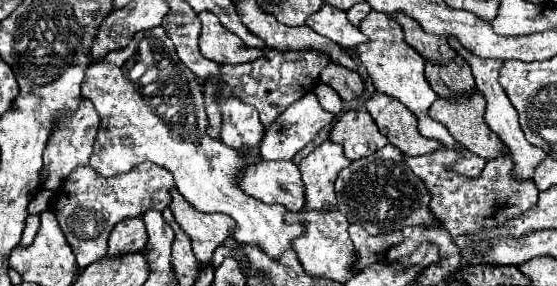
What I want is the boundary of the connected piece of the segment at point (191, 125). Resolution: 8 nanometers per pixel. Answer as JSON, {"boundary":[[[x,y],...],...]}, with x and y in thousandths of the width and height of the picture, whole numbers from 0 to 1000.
{"boundary":[[[289,91],[246,112],[235,154],[196,182],[181,217],[153,252],[145,329],[153,350],[167,357],[181,413],[160,580],[174,601],[174,615],[206,615],[232,601],[253,566],[278,566],[314,615],[318,664],[357,741],[397,741],[415,755],[425,776],[422,839],[429,853],[458,853],[479,895],[501,909],[512,874],[526,867],[526,832],[537,832],[548,811],[548,783],[515,783],[515,727],[504,713],[483,720],[447,692],[443,678],[433,678],[422,643],[422,608],[436,587],[436,559],[422,545],[422,524],[404,510],[397,490],[372,476],[361,301],[354,294],[350,259],[321,213],[323,266],[329,276],[325,294],[296,308],[289,301],[278,329],[257,329],[253,308],[232,280],[232,245],[239,238],[239,210],[246,210],[246,168],[257,133],[285,154],[285,182],[314,182],[312,154],[298,122]]]}

